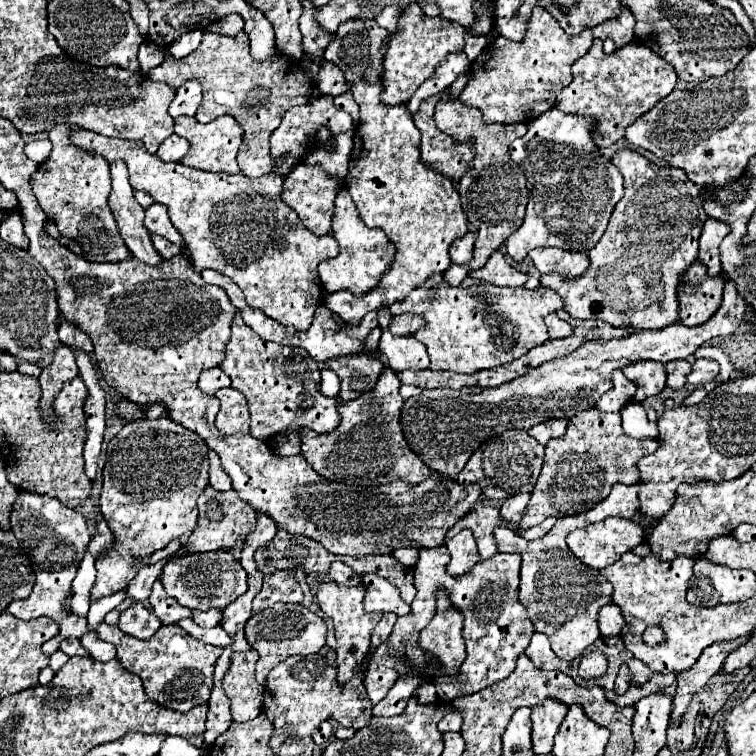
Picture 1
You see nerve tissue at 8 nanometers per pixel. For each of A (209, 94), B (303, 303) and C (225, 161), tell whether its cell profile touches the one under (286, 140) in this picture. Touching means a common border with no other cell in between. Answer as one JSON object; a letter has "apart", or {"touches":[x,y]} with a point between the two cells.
{"A":{"touches":[277,127]},"B":{"touches":[278,174]},"C":"apart"}

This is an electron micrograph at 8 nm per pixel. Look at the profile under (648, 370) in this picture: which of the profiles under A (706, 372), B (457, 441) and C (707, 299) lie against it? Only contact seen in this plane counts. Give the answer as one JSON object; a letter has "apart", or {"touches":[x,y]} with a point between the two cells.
{"A":"apart","B":{"touches":[642,361]},"C":"apart"}

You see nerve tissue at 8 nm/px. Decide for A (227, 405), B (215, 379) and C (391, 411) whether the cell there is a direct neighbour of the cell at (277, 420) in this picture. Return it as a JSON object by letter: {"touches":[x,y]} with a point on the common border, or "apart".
{"A":{"touches":[247,404]},"B":{"touches":[226,375]},"C":{"touches":[331,431]}}

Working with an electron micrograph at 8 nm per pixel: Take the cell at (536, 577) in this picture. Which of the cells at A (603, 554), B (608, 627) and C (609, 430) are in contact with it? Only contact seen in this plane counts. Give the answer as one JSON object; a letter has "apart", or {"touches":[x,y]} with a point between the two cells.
{"A":{"touches":[588,526]},"B":{"touches":[599,615]},"C":{"touches":[601,501]}}

